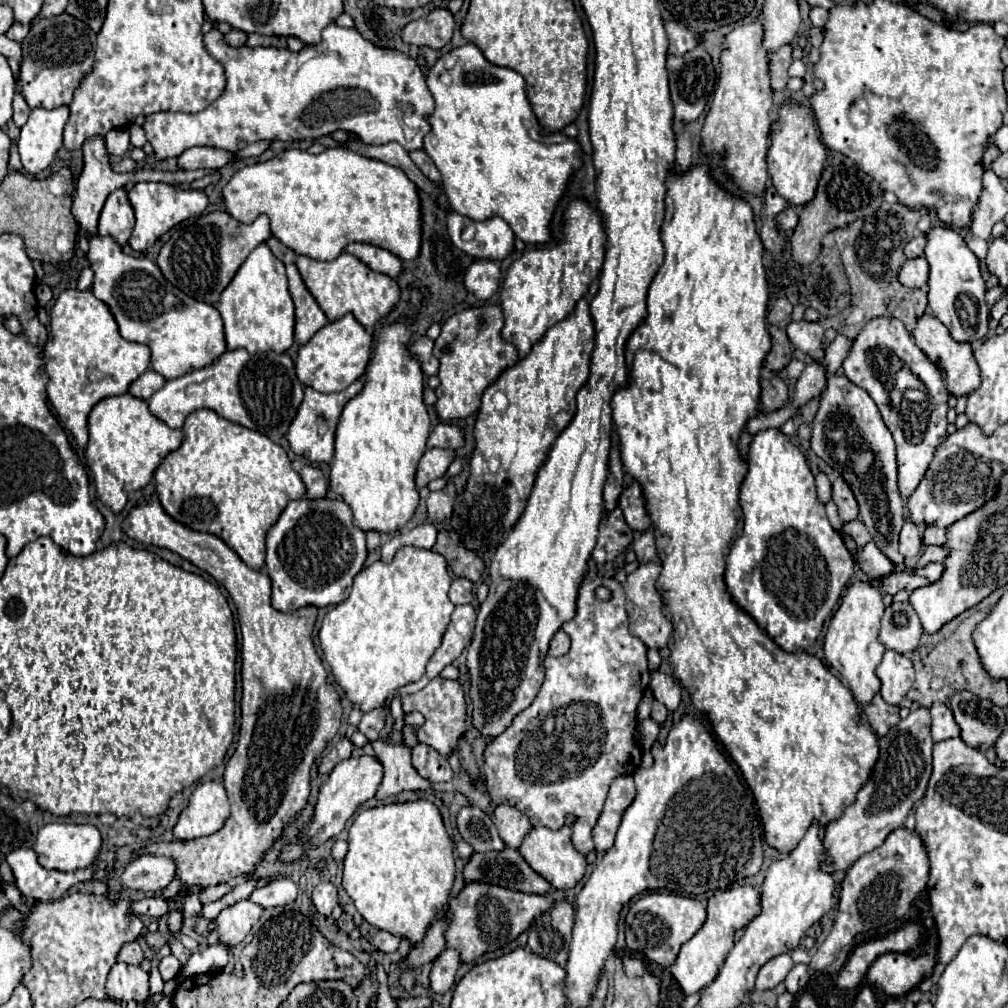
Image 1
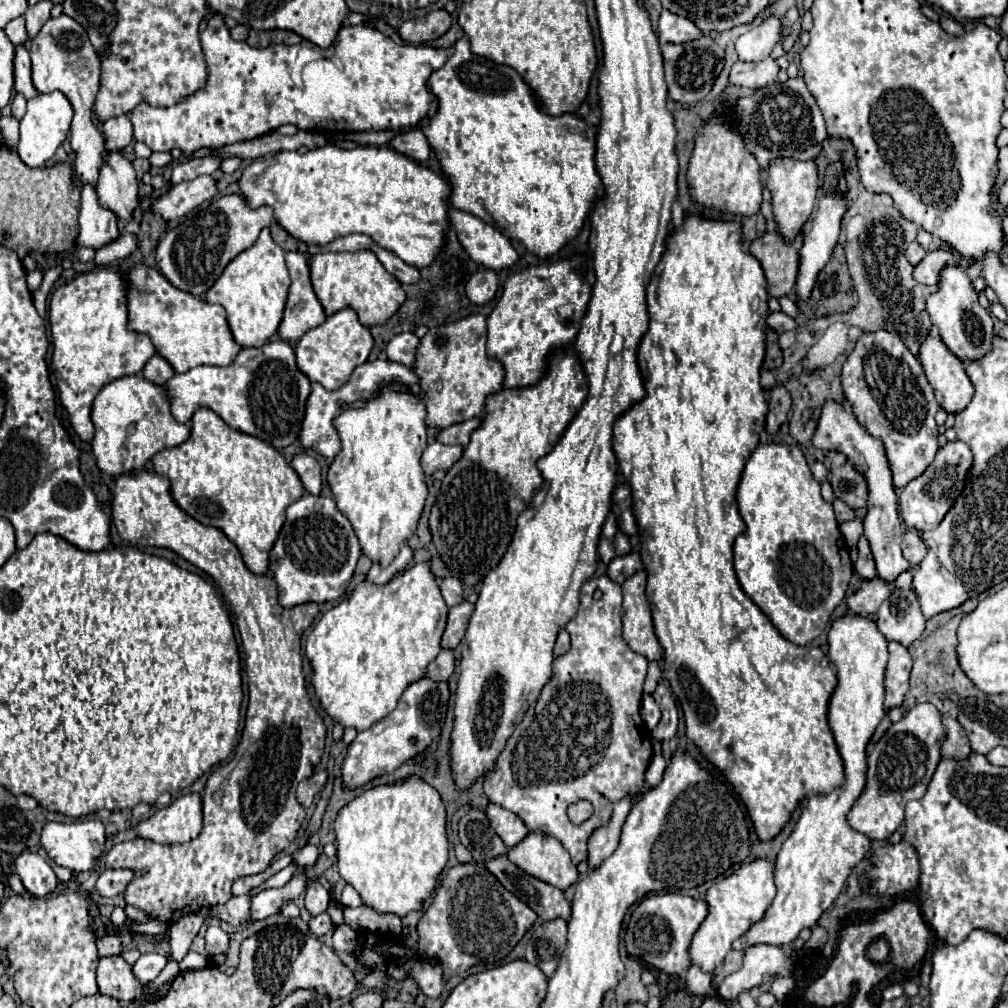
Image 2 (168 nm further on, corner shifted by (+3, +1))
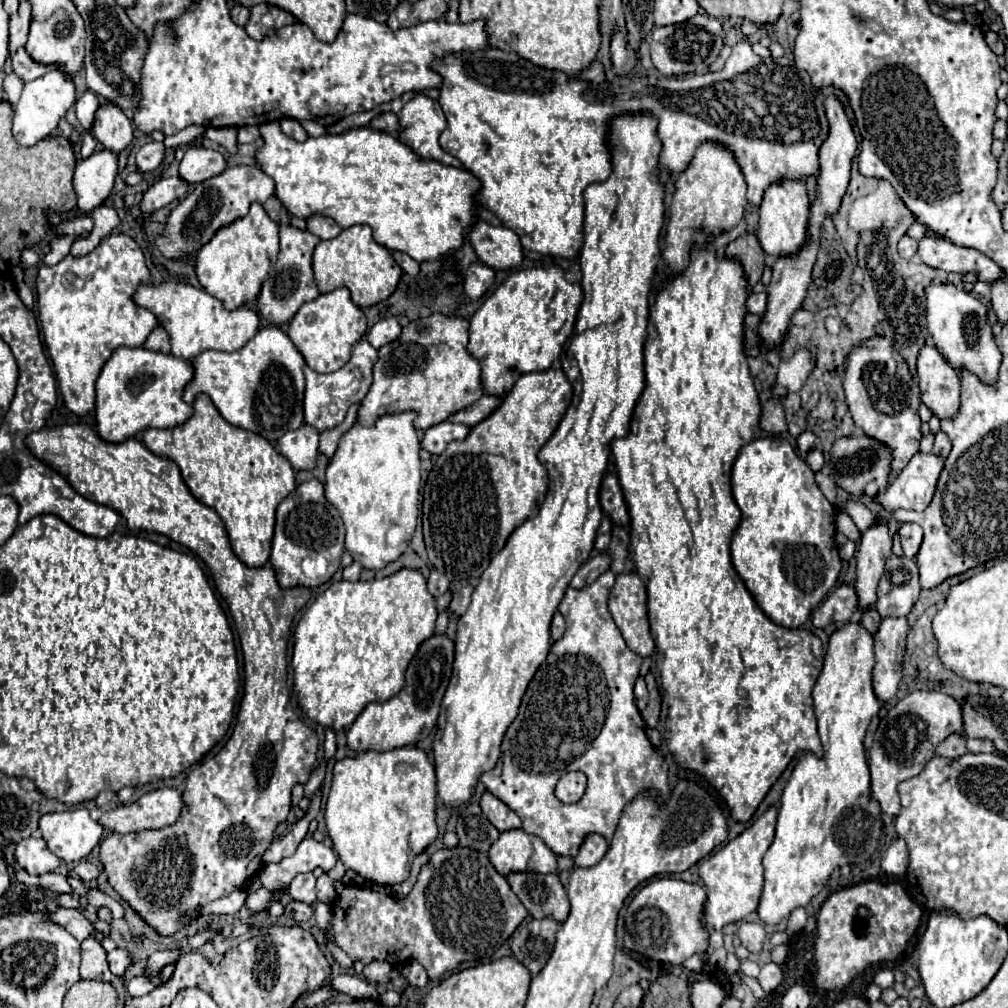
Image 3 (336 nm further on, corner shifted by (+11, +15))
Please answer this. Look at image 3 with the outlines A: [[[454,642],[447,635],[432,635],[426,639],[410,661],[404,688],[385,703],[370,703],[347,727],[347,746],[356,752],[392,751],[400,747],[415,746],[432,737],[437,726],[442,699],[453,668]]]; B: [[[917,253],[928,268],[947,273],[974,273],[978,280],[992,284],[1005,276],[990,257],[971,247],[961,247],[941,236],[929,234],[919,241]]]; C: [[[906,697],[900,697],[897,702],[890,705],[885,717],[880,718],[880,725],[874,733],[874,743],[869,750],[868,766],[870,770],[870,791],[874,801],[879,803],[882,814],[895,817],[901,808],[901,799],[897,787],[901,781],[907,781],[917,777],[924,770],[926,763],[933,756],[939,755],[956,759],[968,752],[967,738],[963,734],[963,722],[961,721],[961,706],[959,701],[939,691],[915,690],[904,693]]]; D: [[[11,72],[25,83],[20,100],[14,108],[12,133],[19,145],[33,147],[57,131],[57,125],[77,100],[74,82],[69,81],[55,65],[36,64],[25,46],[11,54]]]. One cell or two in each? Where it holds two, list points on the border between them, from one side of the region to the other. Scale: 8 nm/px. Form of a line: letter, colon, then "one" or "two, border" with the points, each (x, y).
A: one
B: one
C: two, border (962, 732), (950, 732), (935, 747), (935, 754)
D: two, border (57, 69), (47, 70), (40, 76), (25, 83)

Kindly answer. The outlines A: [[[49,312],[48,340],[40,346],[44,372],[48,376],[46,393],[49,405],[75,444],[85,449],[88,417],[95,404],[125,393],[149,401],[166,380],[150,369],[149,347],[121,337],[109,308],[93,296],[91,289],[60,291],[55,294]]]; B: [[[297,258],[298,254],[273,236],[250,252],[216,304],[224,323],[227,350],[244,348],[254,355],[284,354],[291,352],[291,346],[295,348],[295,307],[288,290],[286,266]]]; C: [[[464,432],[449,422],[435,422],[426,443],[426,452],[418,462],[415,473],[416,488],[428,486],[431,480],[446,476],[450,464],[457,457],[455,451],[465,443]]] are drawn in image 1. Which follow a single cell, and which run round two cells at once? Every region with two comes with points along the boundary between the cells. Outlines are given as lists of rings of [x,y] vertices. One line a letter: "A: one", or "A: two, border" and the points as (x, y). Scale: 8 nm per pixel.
A: two, border (149, 369), (143, 371), (128, 386), (128, 392)
B: two, border (267, 243), (266, 245), (270, 251), (285, 266)
C: two, border (426, 449), (430, 447), (444, 447), (454, 451)

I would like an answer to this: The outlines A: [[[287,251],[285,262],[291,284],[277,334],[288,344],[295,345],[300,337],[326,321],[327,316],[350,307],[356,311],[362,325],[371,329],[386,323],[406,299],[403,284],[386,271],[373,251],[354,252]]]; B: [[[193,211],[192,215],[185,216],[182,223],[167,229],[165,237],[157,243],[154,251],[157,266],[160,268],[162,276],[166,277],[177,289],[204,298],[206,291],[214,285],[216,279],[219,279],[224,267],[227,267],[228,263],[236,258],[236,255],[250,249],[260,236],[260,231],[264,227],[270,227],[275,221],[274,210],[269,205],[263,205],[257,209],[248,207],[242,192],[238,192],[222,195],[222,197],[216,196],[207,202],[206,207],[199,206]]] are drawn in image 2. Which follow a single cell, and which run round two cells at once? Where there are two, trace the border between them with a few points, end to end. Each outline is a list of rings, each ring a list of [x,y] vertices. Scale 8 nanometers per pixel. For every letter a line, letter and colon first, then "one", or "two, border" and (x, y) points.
A: two, border (311, 253), (308, 260), (309, 277), (313, 290), (326, 316)
B: one

